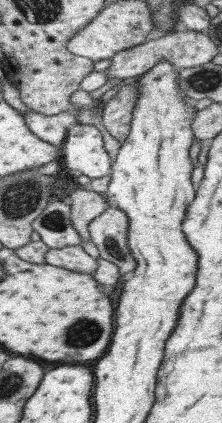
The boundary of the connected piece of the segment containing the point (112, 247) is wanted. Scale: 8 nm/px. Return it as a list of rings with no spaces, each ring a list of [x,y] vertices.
[[[108,208],[89,225],[89,235],[100,257],[113,262],[121,276],[132,273],[137,260],[127,243],[128,217],[119,208]]]

